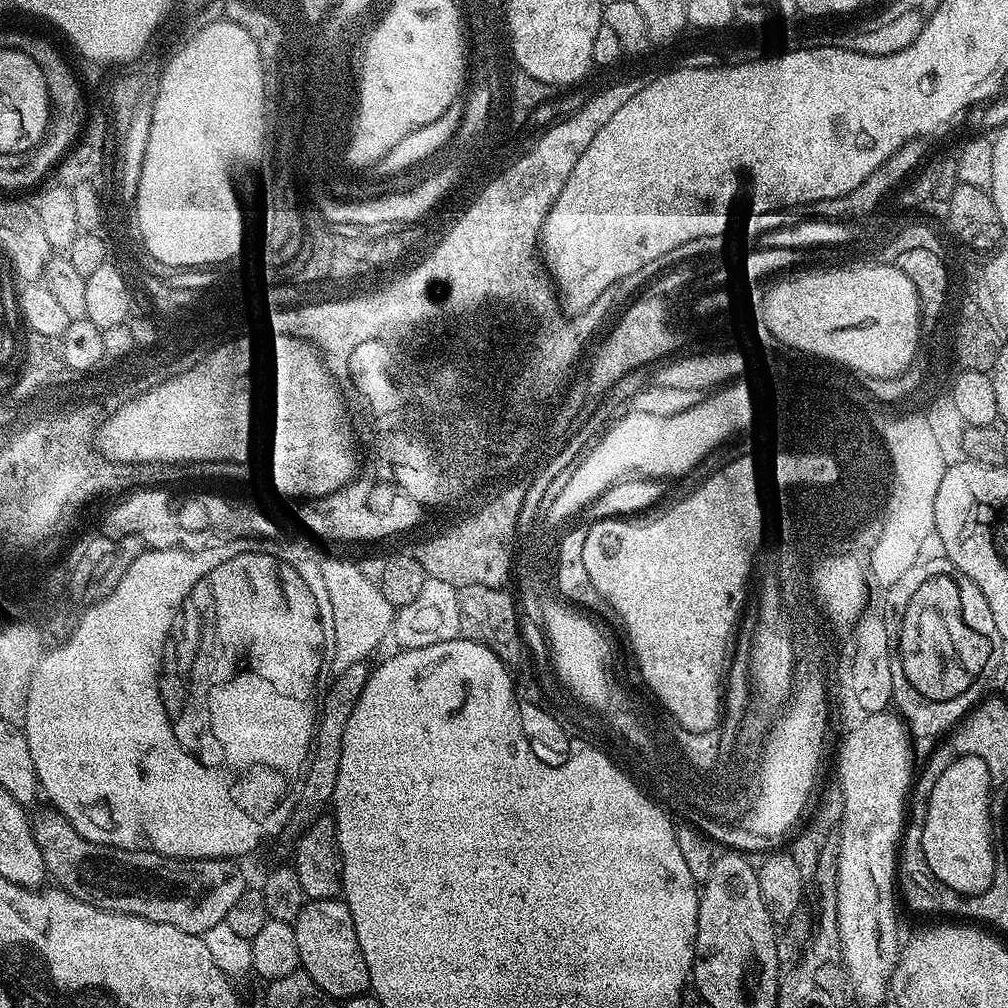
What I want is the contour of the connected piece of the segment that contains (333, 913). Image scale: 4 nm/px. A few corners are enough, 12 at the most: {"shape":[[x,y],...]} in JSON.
{"shape":[[343,899],[308,900],[294,922],[300,968],[337,1002],[370,974]]}

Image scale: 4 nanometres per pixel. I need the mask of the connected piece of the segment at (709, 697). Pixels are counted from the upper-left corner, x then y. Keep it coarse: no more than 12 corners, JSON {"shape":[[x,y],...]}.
{"shape":[[747,454],[665,512],[589,523],[579,567],[686,731],[760,532]]}

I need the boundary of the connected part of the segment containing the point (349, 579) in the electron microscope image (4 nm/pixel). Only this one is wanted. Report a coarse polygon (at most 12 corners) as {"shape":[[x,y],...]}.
{"shape":[[348,560],[319,561],[334,610],[333,673],[363,664],[394,610]]}

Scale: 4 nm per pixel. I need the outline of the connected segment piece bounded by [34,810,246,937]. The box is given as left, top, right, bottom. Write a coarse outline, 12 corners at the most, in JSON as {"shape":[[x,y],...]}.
{"shape":[[35,821],[47,875],[104,912],[203,937],[242,898],[232,858],[179,860]]}

